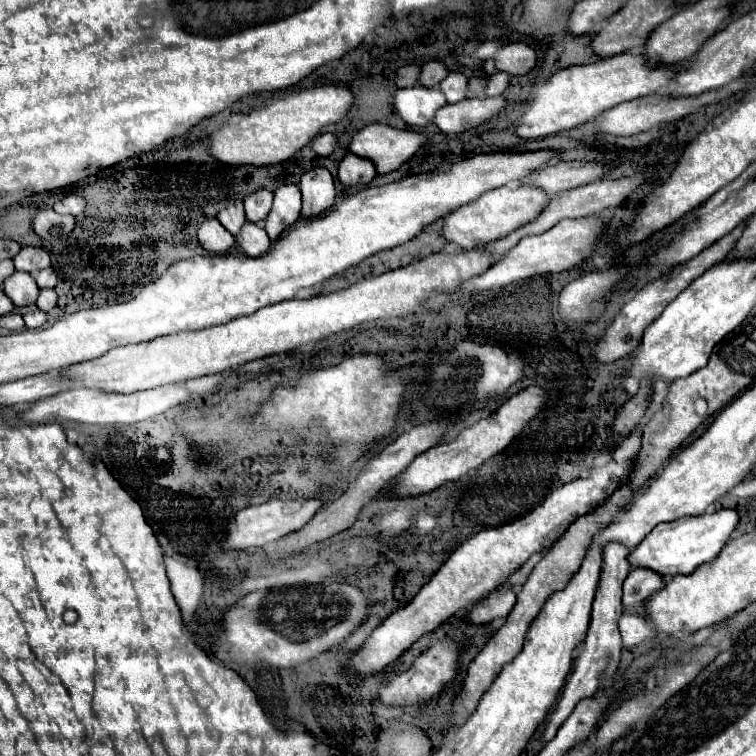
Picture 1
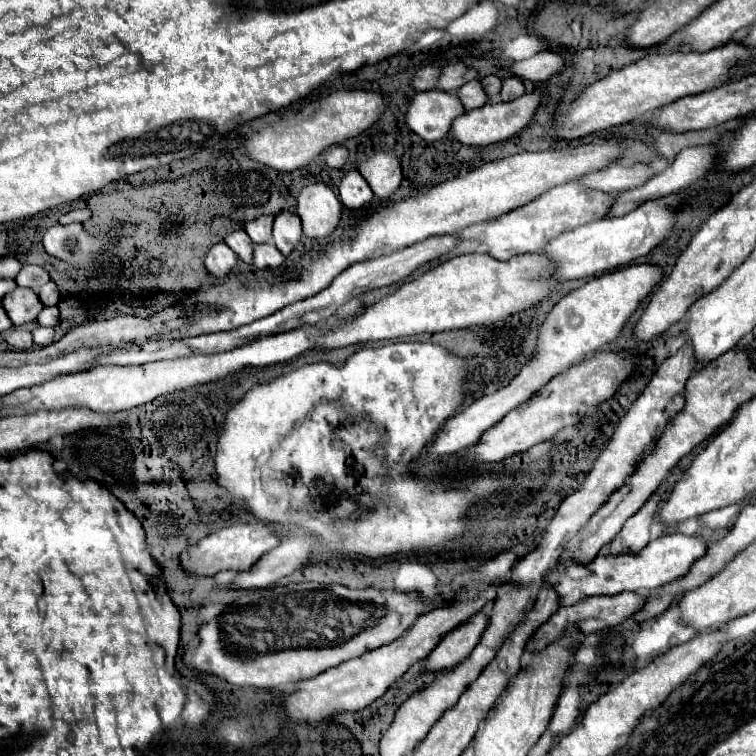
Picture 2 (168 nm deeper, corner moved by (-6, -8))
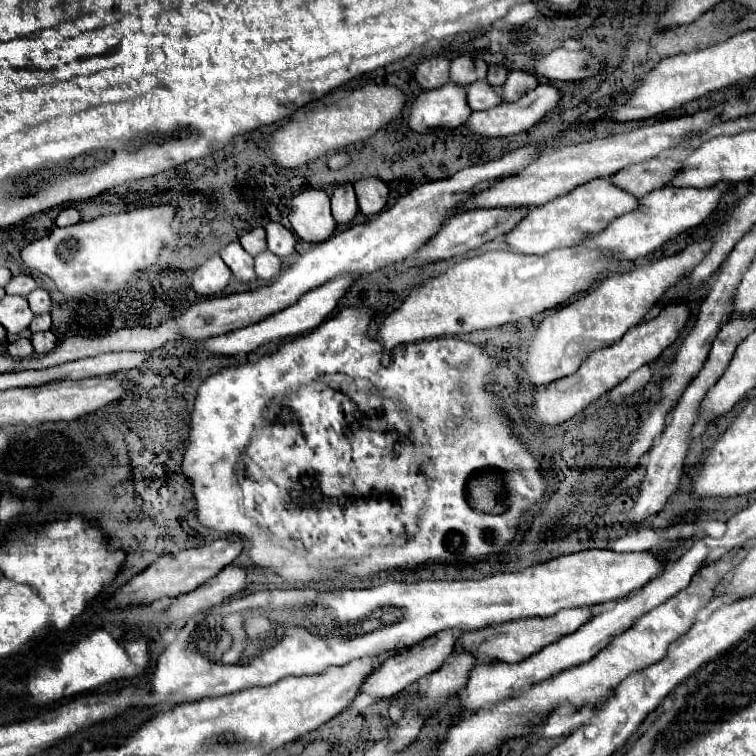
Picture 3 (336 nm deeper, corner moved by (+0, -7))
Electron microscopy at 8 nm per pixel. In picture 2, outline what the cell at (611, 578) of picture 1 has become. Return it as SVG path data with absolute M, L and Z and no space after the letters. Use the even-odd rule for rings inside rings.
M655 491L645 505L625 521L623 529L611 543L611 553L627 553L627 551L639 551L649 543L649 525L655 519L655 513L659 509L661 493Z

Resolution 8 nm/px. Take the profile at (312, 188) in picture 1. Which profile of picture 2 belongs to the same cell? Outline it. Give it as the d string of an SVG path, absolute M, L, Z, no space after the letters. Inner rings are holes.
M325 183L307 185L299 193L297 215L309 239L327 239L339 225L341 211L339 197Z

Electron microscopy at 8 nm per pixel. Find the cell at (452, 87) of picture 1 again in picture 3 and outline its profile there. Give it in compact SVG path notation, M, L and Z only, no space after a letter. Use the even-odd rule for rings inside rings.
M485 80L469 84L465 86L465 90L467 90L467 104L471 110L487 110L501 102L501 96Z

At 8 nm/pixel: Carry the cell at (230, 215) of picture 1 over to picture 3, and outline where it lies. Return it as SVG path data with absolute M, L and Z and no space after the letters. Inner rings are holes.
M239 240L223 246L219 254L239 282L253 282L257 278L253 272L253 256L241 246Z

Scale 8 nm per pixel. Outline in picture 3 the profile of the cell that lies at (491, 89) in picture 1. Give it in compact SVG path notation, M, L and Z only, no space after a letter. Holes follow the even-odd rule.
M509 72L505 84L501 86L501 98L503 102L515 102L517 98L521 98L525 92L533 90L537 86L537 78L529 72Z

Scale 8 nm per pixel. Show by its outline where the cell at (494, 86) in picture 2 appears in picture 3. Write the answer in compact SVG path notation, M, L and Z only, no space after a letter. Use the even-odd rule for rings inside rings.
M491 66L489 72L487 72L487 82L493 86L493 88L499 88L507 78L507 70L503 66Z

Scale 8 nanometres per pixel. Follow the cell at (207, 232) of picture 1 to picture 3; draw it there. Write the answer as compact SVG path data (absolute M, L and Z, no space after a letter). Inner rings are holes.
M213 254L205 264L201 264L193 272L193 290L199 296L221 294L229 284L229 278L231 278L229 266L225 266L219 254Z

